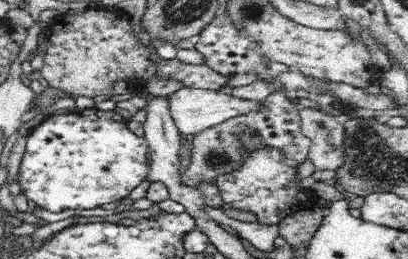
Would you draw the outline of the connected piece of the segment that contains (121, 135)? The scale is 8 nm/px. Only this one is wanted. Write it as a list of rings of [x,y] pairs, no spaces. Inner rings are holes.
[[[95,107],[69,114],[47,115],[26,136],[26,150],[17,173],[22,193],[28,200],[35,201],[37,207],[53,213],[65,209],[92,209],[97,213],[101,205],[125,199],[146,179],[150,157],[147,140],[131,132],[127,123],[128,120],[114,110],[103,111]]]

